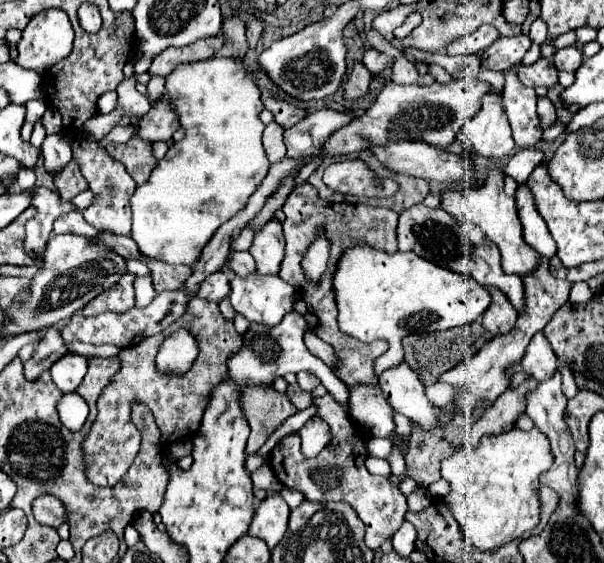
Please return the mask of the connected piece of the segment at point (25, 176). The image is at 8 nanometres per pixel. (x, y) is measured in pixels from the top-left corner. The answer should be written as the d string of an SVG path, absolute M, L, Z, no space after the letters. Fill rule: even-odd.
M20 169L20 175L18 175L18 187L22 191L26 189L32 189L34 187L34 181L36 181L36 175L32 169Z

